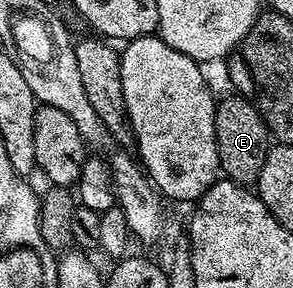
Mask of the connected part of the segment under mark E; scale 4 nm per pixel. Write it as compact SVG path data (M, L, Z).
M231 93L214 107L214 127L216 128L216 148L218 149L218 165L221 173L229 181L239 182L250 188L257 183L260 168L264 168L264 160L272 145L272 135L262 119L257 105L241 94Z

